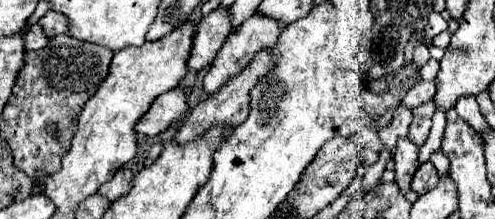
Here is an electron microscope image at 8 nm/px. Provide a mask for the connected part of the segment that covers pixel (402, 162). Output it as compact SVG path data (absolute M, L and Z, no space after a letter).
M401 139L401 143L397 143L395 147L395 175L397 175L397 183L401 187L401 191L409 191L411 185L411 177L419 167L419 147L411 141L411 139Z

